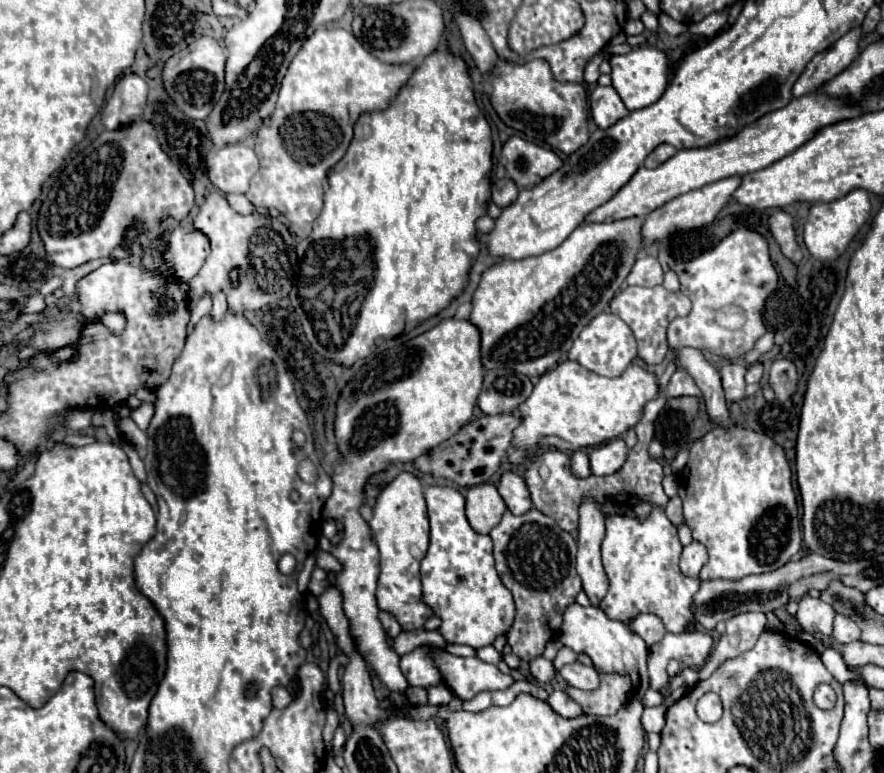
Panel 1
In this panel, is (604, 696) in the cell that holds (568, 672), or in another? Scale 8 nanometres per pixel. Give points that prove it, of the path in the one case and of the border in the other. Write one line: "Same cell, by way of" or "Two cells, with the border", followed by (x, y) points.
Two cells, with the border (569, 686), (577, 689), (582, 689), (585, 691), (597, 690), (601, 686), (600, 673)

